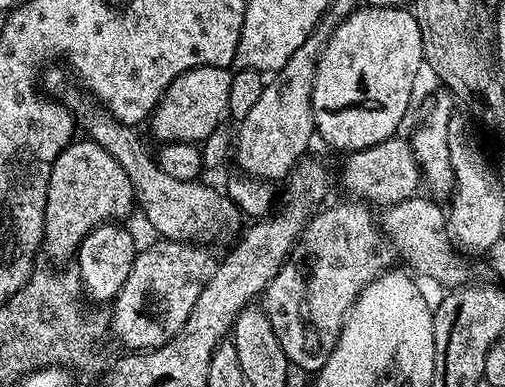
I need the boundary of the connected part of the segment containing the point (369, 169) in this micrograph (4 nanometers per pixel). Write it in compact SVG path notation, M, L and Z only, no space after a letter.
M393 137L373 147L353 151L344 163L344 187L351 198L383 209L413 198L421 190L420 162L407 138Z

